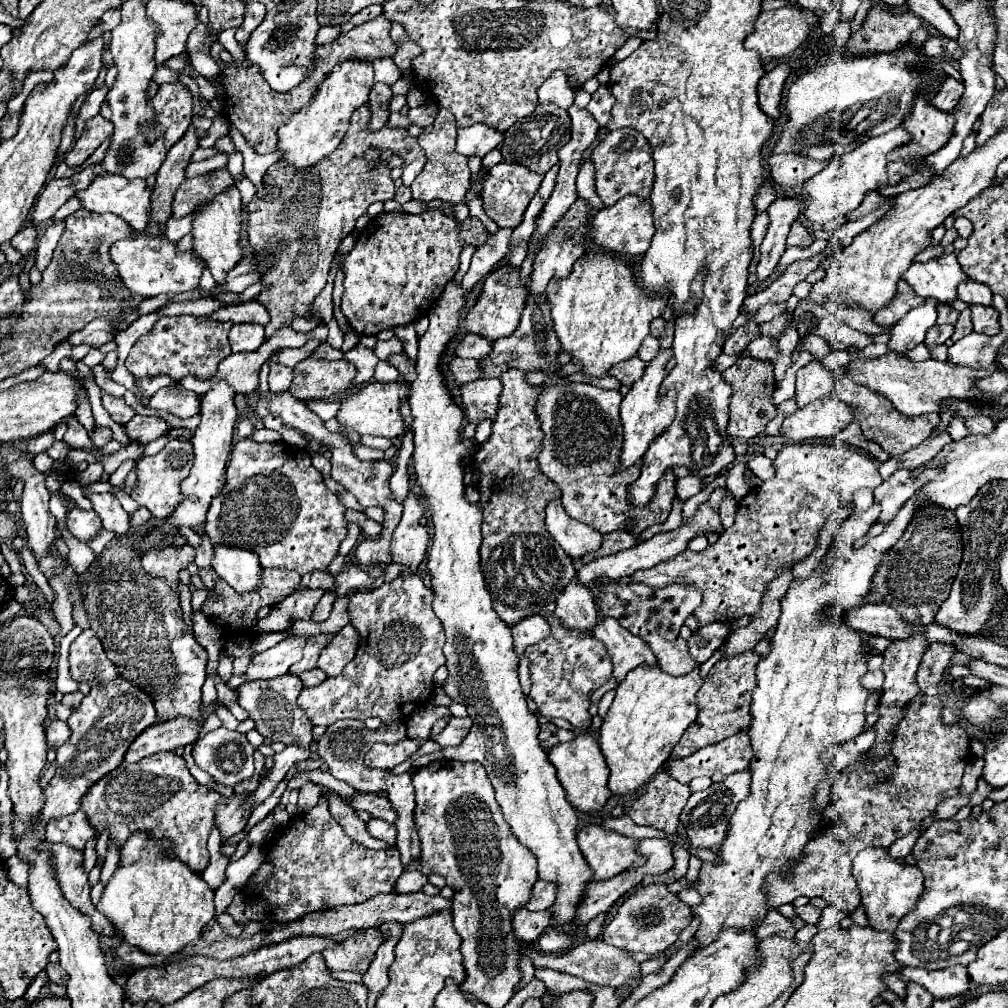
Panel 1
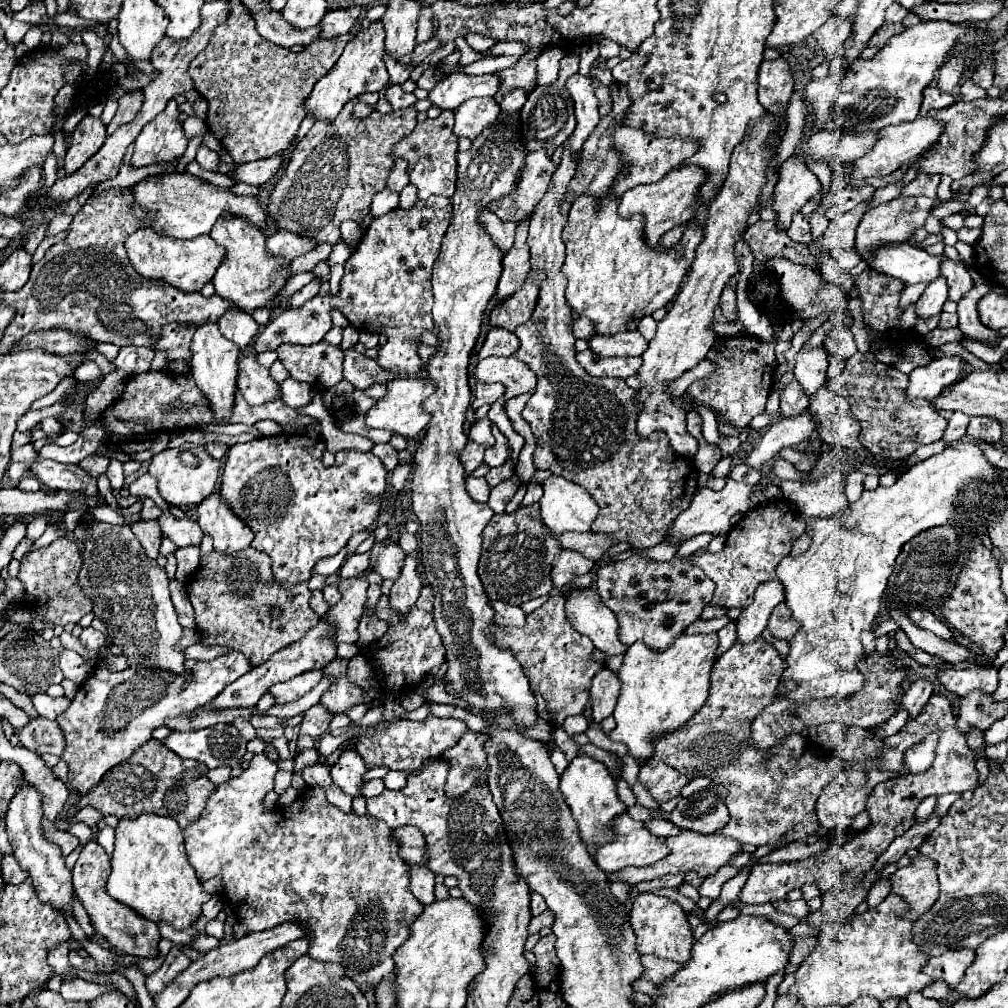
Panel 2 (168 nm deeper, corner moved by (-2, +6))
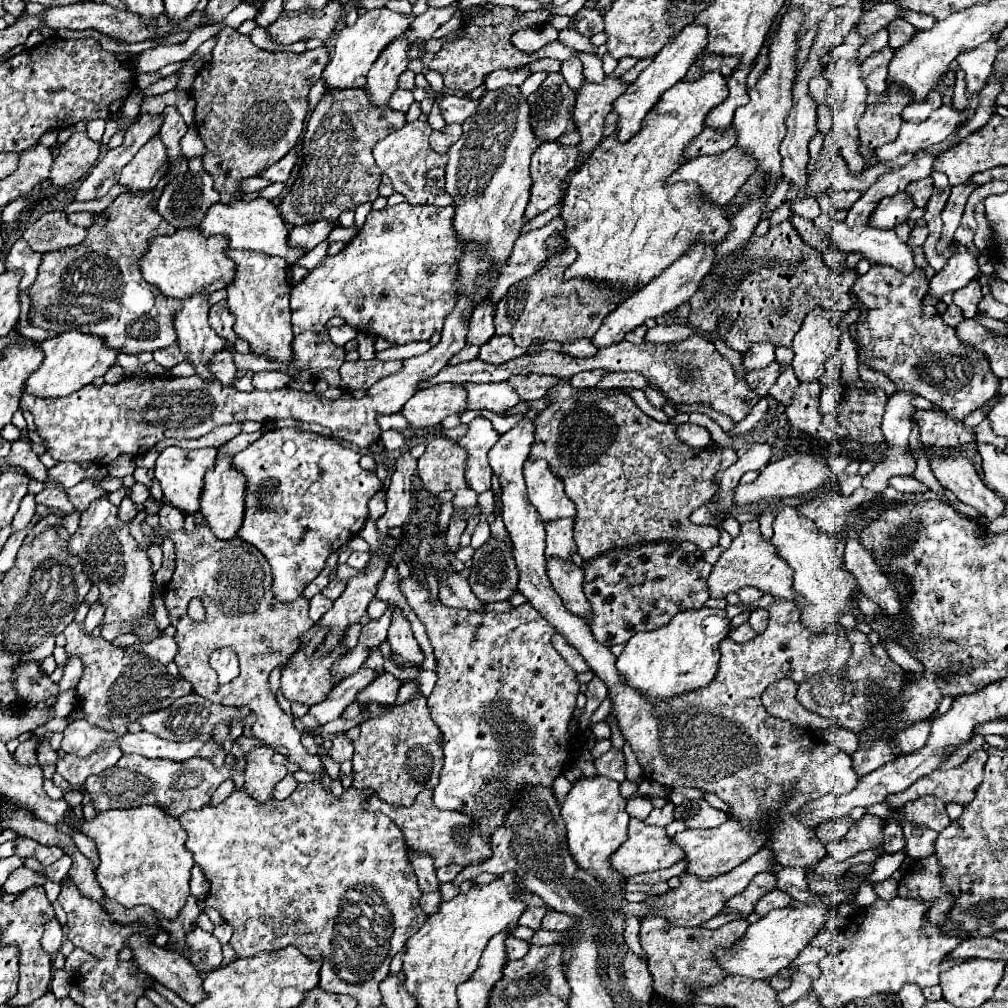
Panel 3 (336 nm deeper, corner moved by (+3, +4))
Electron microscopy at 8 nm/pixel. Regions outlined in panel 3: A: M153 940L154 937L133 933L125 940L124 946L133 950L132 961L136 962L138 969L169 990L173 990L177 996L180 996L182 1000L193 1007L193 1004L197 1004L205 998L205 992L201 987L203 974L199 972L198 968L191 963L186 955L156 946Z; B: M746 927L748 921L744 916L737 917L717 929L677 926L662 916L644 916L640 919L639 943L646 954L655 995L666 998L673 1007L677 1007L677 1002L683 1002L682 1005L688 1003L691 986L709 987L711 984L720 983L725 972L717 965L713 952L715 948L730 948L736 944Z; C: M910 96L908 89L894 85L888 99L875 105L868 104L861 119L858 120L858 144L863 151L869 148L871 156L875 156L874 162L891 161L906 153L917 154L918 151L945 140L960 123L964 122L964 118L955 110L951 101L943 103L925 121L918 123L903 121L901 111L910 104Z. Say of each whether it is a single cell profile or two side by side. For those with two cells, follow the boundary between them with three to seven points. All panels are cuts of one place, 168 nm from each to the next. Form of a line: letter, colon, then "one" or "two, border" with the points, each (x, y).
A: one
B: one
C: two, border (904, 121), (900, 125), (893, 141), (880, 145), (869, 152)

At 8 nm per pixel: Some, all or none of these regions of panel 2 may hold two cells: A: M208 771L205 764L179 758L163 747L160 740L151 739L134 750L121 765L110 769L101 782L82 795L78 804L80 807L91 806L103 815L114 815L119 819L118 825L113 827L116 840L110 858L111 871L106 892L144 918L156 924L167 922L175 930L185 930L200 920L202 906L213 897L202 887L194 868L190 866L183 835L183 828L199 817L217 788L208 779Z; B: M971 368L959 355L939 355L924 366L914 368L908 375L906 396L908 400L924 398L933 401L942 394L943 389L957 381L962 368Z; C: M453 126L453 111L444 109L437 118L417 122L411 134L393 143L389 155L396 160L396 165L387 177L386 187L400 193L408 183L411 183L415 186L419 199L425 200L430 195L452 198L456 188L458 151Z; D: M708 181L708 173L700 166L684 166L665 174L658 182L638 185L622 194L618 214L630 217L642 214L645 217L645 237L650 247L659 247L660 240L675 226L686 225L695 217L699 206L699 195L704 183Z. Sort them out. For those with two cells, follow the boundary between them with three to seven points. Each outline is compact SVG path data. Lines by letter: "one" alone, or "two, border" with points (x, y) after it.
A: two, border (118, 818), (150, 811), (171, 817), (182, 829)
B: one
C: two, border (396, 160), (402, 158), (406, 162), (406, 173), (410, 182)
D: one

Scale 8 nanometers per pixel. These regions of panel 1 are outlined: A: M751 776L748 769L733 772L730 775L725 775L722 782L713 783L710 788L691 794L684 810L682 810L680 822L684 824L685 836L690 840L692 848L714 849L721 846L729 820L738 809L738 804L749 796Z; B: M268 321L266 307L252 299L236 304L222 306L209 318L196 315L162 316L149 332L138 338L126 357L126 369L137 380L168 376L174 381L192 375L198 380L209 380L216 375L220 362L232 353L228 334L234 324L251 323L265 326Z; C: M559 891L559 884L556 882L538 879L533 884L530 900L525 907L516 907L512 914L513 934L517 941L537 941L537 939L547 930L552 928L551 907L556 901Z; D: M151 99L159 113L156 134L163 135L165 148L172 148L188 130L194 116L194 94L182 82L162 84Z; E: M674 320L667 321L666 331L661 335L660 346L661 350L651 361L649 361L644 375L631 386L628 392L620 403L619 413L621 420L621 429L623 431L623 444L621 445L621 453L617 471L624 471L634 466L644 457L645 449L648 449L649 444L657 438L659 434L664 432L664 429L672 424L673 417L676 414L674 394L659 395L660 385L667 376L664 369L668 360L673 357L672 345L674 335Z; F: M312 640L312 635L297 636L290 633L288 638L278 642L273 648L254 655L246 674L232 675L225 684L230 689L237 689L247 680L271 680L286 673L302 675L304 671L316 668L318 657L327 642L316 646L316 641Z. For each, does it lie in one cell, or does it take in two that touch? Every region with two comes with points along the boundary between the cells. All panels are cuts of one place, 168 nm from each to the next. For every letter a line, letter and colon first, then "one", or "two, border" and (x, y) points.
A: one
B: two, border (208, 318), (218, 321), (230, 320), (234, 323)
C: two, border (525, 907), (531, 910), (550, 909)
D: one
E: one
F: two, border (312, 641), (304, 647), (302, 657), (287, 670), (288, 672)

